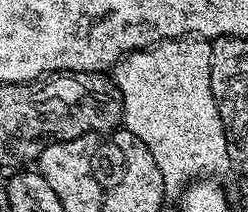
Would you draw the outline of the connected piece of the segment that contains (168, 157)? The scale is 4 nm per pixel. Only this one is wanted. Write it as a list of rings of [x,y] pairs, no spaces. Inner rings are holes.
[[[193,36],[163,40],[148,50],[135,50],[127,54],[112,70],[122,103],[125,133],[136,136],[150,149],[152,160],[156,160],[170,188],[182,188],[195,180],[216,176],[212,174],[227,169],[230,161],[224,124],[220,120],[218,105],[210,87],[210,48],[209,41]]]

